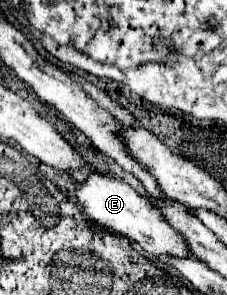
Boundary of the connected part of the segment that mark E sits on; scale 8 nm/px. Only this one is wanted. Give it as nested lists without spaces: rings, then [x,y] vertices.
[[[93,174],[85,186],[77,186],[77,202],[83,206],[89,218],[93,218],[97,224],[105,226],[109,232],[117,232],[127,236],[129,240],[135,240],[149,256],[171,256],[171,258],[189,258],[191,250],[185,242],[185,236],[181,232],[173,230],[173,226],[163,218],[161,210],[151,204],[145,196],[137,194],[131,186],[127,186],[121,180],[107,178],[103,174]]]

